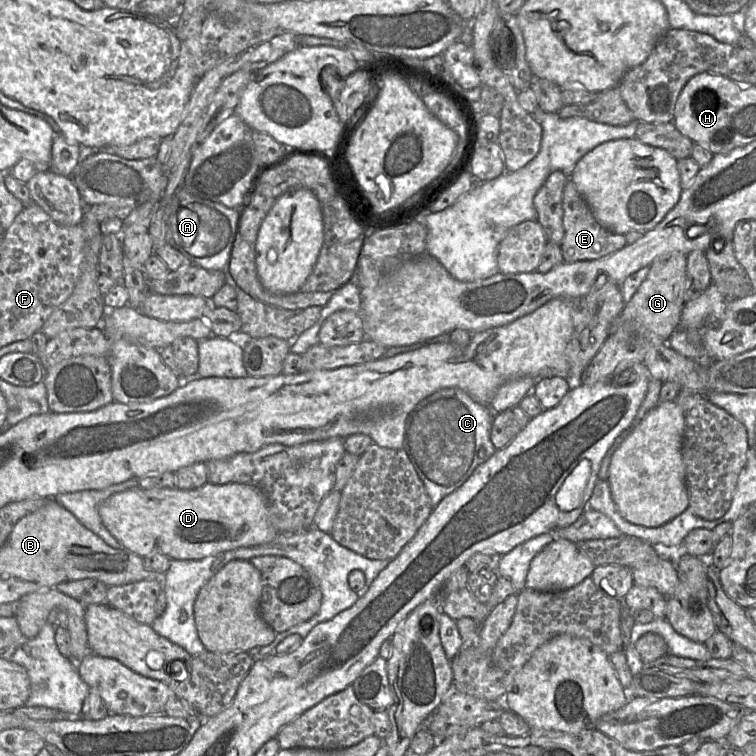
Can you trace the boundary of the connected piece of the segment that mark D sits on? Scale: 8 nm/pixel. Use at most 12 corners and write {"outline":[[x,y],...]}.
{"outline":[[249,484],[100,504],[123,549],[199,560],[280,535]]}

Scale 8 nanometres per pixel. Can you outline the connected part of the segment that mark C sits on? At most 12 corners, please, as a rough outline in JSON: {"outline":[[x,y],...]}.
{"outline":[[504,382],[490,406],[459,388],[420,401],[403,450],[433,507],[492,451],[496,413],[532,392]]}

